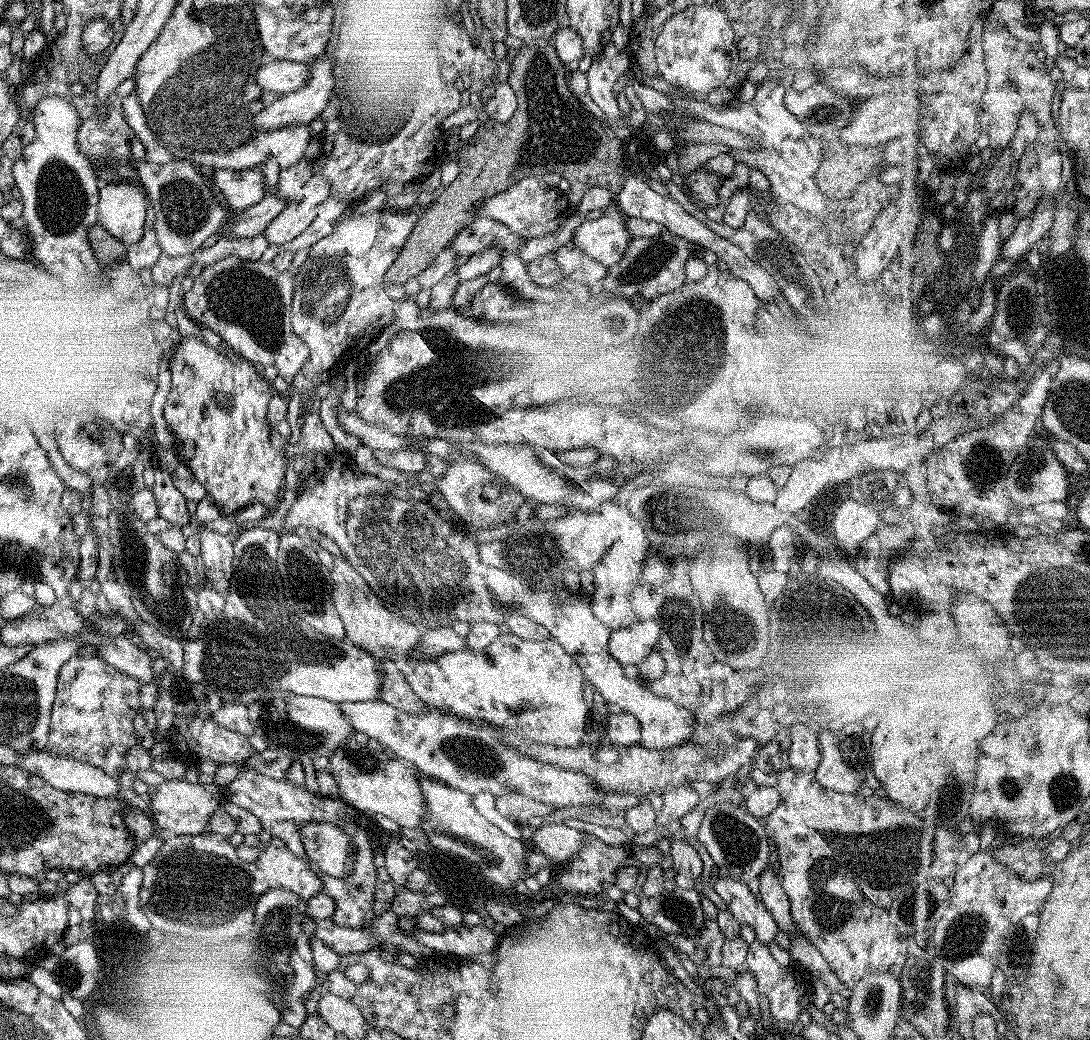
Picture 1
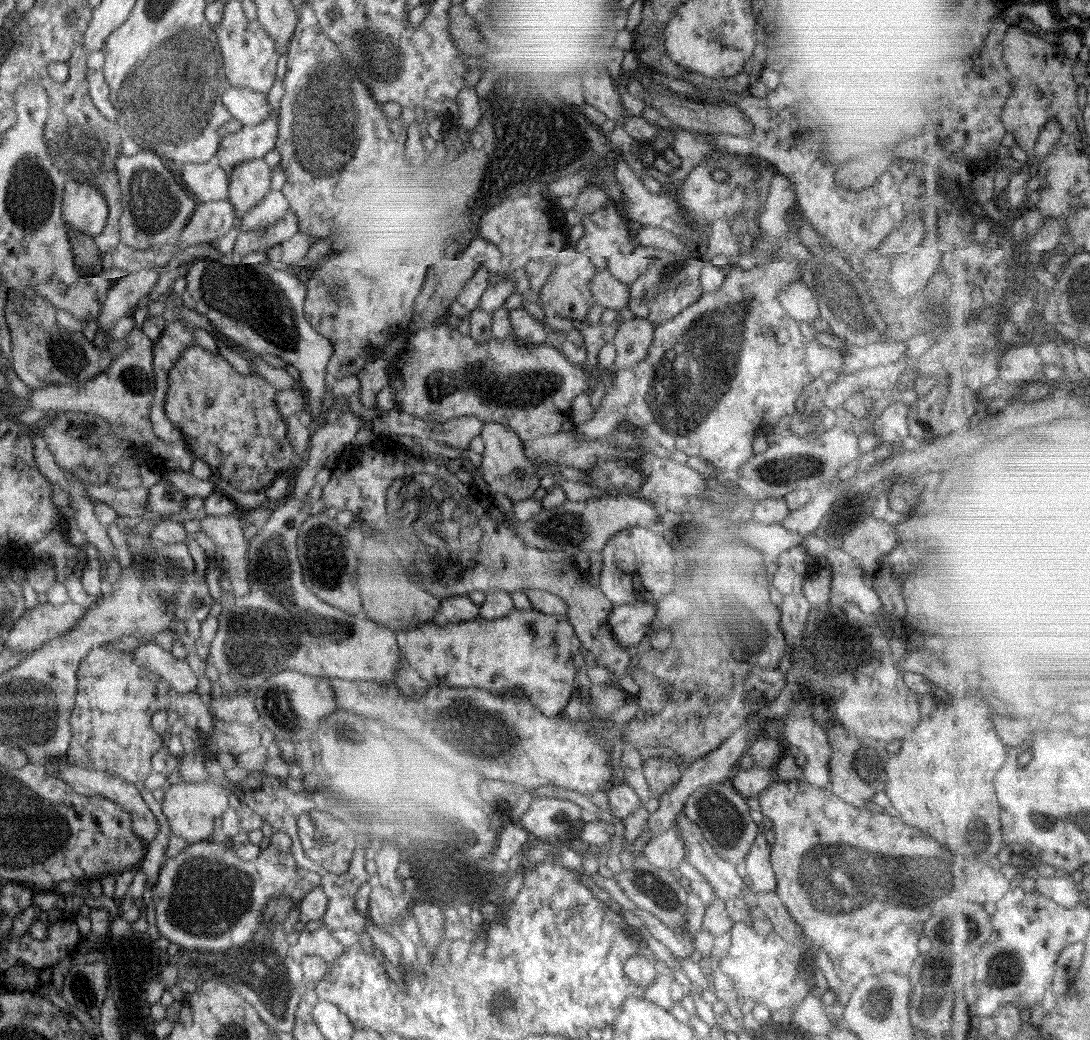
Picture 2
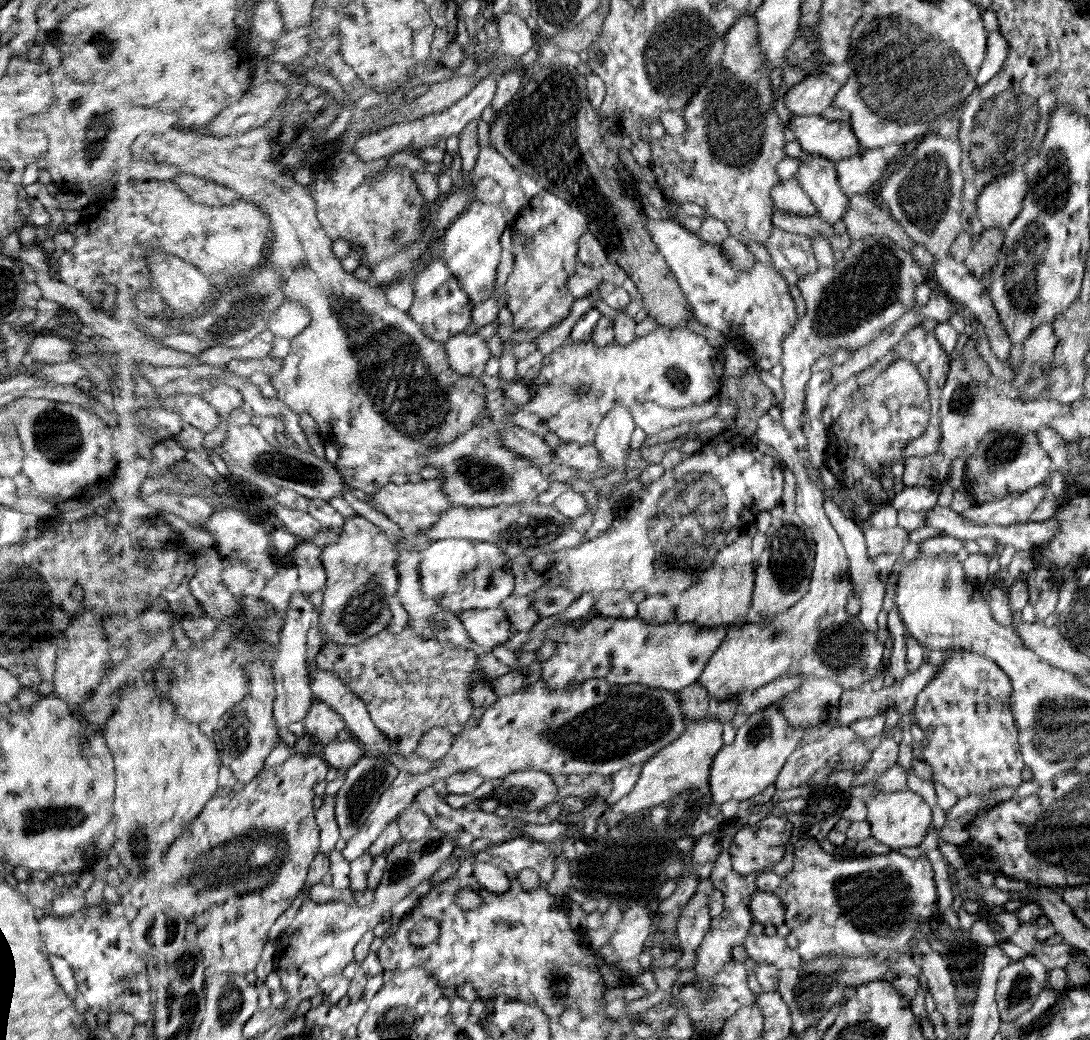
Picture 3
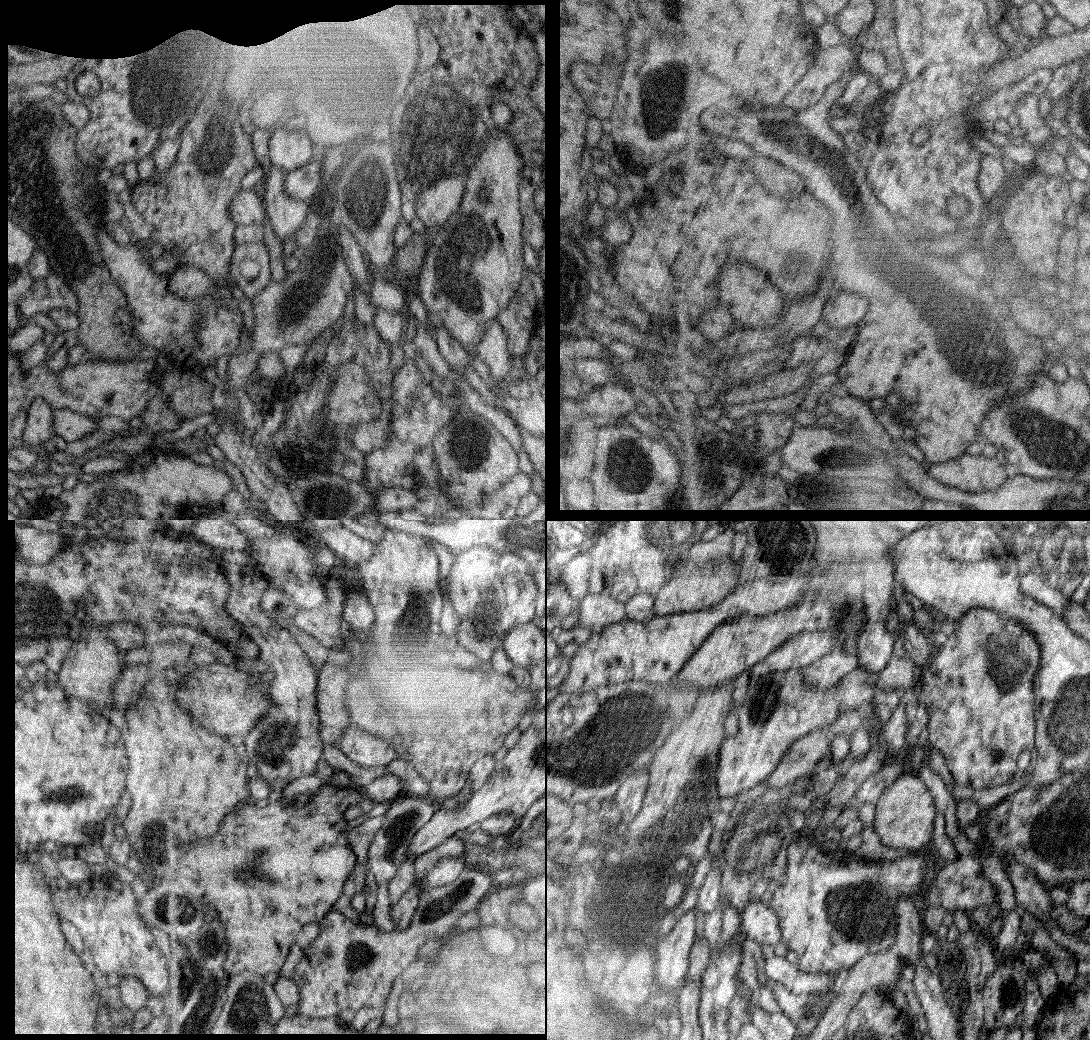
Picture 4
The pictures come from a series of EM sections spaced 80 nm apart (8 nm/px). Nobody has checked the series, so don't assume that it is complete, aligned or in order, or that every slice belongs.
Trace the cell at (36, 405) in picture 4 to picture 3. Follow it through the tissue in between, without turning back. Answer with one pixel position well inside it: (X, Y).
(614, 430)

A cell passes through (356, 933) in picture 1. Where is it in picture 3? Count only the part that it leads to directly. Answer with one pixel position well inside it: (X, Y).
(771, 949)

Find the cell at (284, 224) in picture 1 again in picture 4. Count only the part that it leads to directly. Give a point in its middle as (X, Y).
(246, 208)

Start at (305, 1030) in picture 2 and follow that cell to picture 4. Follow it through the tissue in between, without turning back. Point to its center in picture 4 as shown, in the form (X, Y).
(777, 1031)

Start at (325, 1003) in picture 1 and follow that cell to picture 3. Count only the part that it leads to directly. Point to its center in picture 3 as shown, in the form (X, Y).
(744, 1024)

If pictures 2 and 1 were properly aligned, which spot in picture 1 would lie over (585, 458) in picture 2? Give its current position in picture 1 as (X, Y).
(549, 435)

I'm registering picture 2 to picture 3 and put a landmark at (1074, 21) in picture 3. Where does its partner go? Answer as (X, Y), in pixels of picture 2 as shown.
(12, 50)

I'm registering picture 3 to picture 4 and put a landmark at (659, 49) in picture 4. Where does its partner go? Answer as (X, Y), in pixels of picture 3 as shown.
(89, 90)

